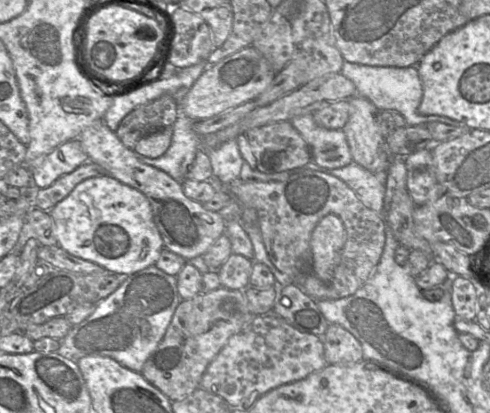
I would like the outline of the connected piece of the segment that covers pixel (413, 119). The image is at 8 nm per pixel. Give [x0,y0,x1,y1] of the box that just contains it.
[340,60,465,126]

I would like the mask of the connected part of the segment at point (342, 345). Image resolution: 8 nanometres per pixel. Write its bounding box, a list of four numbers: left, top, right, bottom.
[322,324,364,364]

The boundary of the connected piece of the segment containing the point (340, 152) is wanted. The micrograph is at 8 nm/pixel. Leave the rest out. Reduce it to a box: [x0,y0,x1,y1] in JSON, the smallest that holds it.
[290,113,353,169]

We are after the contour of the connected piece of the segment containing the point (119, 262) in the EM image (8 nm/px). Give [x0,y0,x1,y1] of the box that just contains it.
[49,174,164,275]

